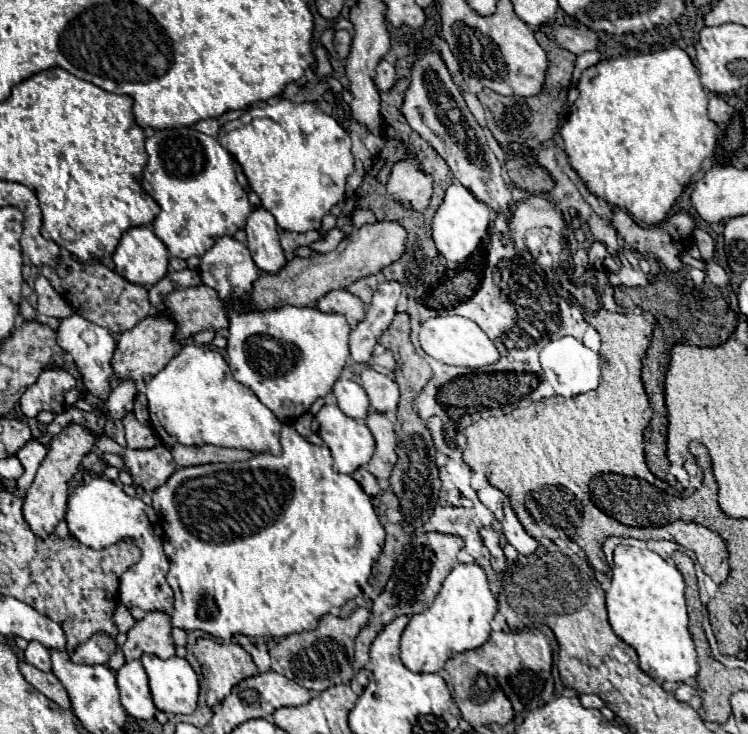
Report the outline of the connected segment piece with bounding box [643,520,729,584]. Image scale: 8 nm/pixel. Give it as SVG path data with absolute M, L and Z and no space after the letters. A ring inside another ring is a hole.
M671 522L663 528L643 528L653 540L675 540L681 546L693 550L697 554L697 560L701 562L701 568L715 584L723 584L729 576L727 566L727 548L725 542L717 532L711 532L709 528L695 524L695 522Z

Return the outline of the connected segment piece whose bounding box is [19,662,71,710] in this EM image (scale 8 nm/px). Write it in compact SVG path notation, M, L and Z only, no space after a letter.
M21 662L21 664L19 664L19 670L21 670L23 678L25 678L33 688L37 688L41 694L45 694L49 700L53 700L55 704L59 704L63 710L69 710L69 708L71 708L69 696L67 696L63 684L61 684L51 672L49 672L49 674L47 674L47 672L41 672L41 670L37 670L35 666L31 666L31 664L27 664L27 662Z

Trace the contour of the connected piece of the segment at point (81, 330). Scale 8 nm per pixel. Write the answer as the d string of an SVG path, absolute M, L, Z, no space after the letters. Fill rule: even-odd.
M71 314L67 318L61 318L61 322L59 322L59 328L57 328L57 344L65 352L69 352L73 356L79 372L83 374L83 384L87 386L87 390L91 394L95 394L97 398L105 400L111 394L111 390L113 390L113 386L111 386L111 378L113 378L111 356L113 356L113 350L115 350L113 336L105 328L101 328L101 326L85 320L83 316ZM87 332L93 332L93 336L85 336Z

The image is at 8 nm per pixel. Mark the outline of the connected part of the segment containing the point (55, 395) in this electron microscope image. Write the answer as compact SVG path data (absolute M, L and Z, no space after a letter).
M47 368L39 380L21 396L21 410L25 416L37 416L41 410L63 412L63 392L75 388L75 378L63 368Z

